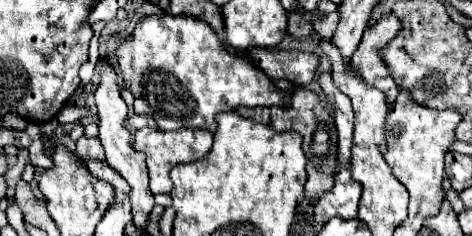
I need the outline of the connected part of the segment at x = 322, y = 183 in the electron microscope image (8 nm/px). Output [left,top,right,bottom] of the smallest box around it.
[272,86,338,216]

